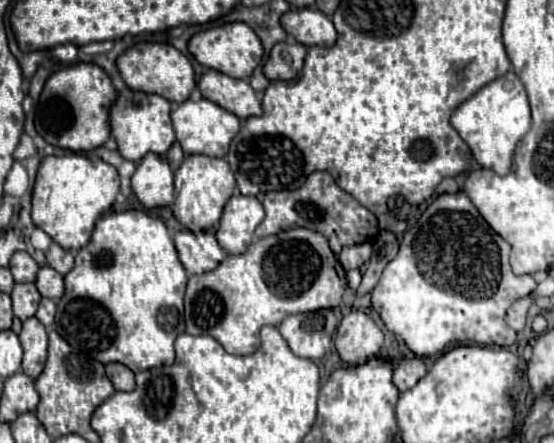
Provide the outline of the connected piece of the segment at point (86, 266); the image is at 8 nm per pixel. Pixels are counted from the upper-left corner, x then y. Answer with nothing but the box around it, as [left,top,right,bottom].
[55,211,187,374]

